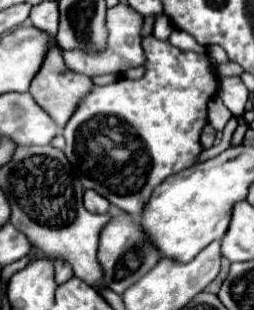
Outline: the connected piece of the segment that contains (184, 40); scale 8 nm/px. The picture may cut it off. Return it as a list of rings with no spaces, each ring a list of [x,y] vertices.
[[[177,28],[171,32],[169,42],[171,42],[173,46],[181,48],[183,52],[197,52],[197,54],[205,54],[205,52],[207,52],[207,48],[201,46],[201,44],[197,44],[191,34],[187,34],[187,32],[183,32],[183,30],[177,30]]]

